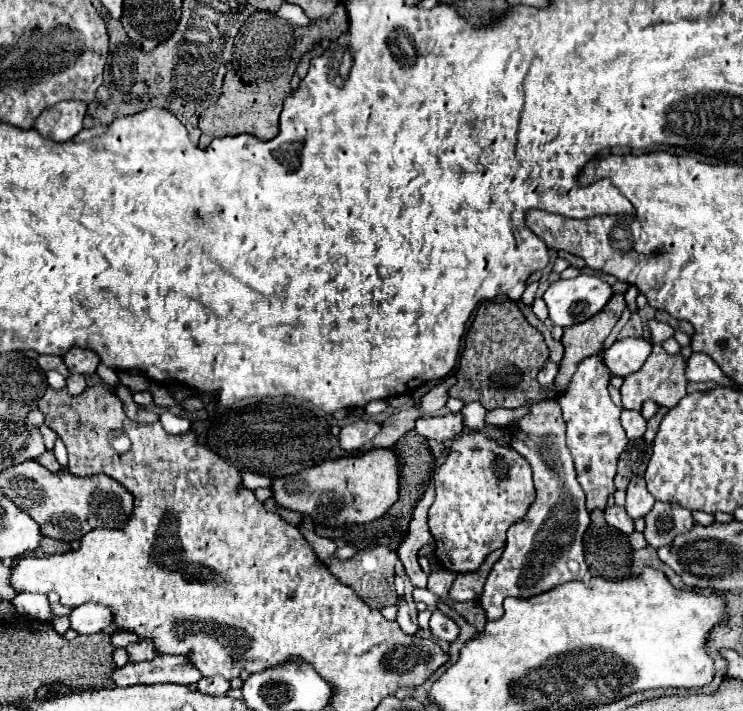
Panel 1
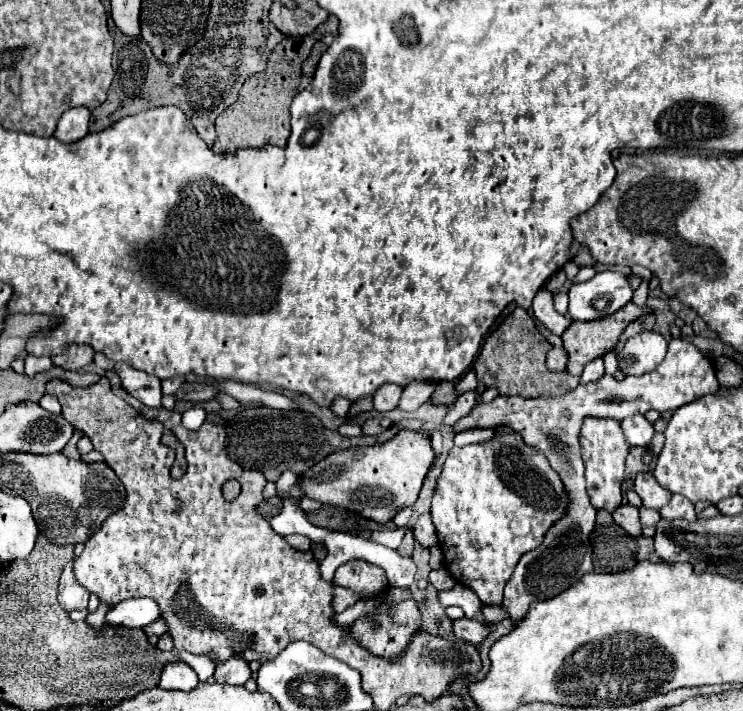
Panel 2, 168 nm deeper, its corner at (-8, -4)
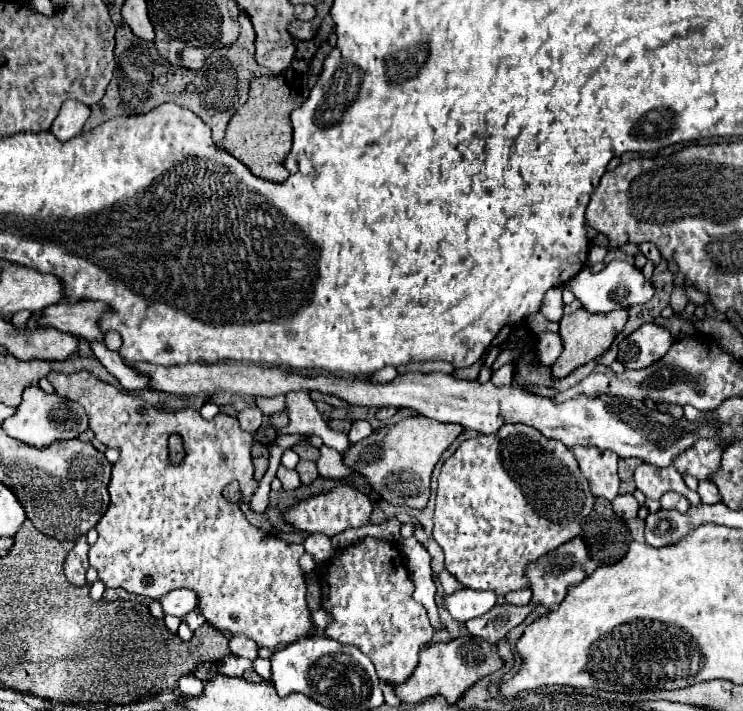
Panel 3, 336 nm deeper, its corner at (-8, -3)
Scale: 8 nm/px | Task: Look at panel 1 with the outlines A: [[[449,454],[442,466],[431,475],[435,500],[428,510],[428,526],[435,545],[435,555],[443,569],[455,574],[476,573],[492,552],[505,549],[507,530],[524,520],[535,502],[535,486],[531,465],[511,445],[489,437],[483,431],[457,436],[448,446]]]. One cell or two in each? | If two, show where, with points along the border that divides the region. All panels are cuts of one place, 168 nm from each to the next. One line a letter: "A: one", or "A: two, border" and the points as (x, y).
A: one

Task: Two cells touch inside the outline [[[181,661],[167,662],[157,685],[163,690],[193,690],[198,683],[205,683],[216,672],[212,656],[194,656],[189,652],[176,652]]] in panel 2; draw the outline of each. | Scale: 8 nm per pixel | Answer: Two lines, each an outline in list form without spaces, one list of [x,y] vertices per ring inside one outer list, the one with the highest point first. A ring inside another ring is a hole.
[[[176,652],[181,661],[186,662],[196,672],[200,683],[205,683],[216,672],[216,662],[212,656],[194,656],[189,652]]]
[[[183,661],[167,662],[164,669],[161,669],[159,681],[157,681],[157,685],[163,690],[182,691],[193,690],[198,683],[200,680],[196,672]]]

